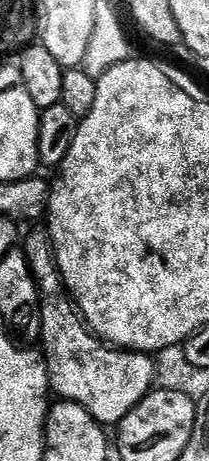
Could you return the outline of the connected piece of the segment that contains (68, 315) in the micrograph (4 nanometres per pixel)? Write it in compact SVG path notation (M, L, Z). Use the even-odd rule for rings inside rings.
M57 270L41 276L40 285L45 295L42 304L40 331L50 342L51 372L55 390L63 400L75 400L103 424L117 425L122 418L155 386L156 363L144 351L119 349L103 341L87 324L68 294L64 280Z

